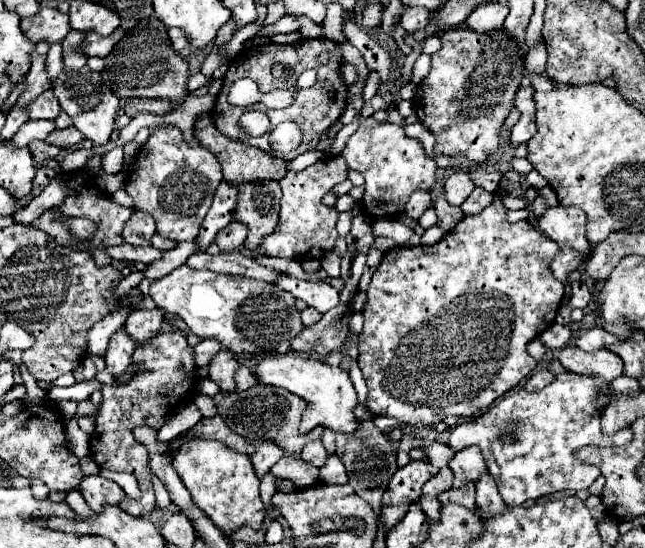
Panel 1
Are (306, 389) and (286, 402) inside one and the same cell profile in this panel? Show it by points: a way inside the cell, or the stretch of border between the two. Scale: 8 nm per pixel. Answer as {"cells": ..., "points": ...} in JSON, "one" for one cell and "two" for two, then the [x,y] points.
{"cells":"two","points":[[259,383],[286,389],[307,402],[308,407],[306,412],[302,414],[300,422],[299,431],[302,434],[310,433],[317,427],[323,428]]}

